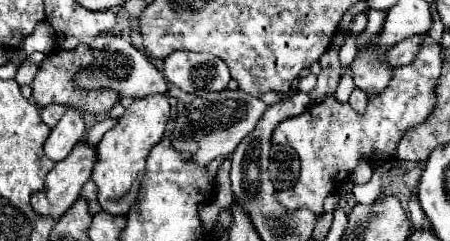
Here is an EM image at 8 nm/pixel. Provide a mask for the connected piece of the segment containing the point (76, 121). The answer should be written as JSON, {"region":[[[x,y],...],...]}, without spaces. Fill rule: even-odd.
{"region":[[[67,109],[61,121],[51,131],[45,141],[45,153],[53,161],[61,161],[69,155],[69,151],[85,137],[85,121],[79,109]]]}

